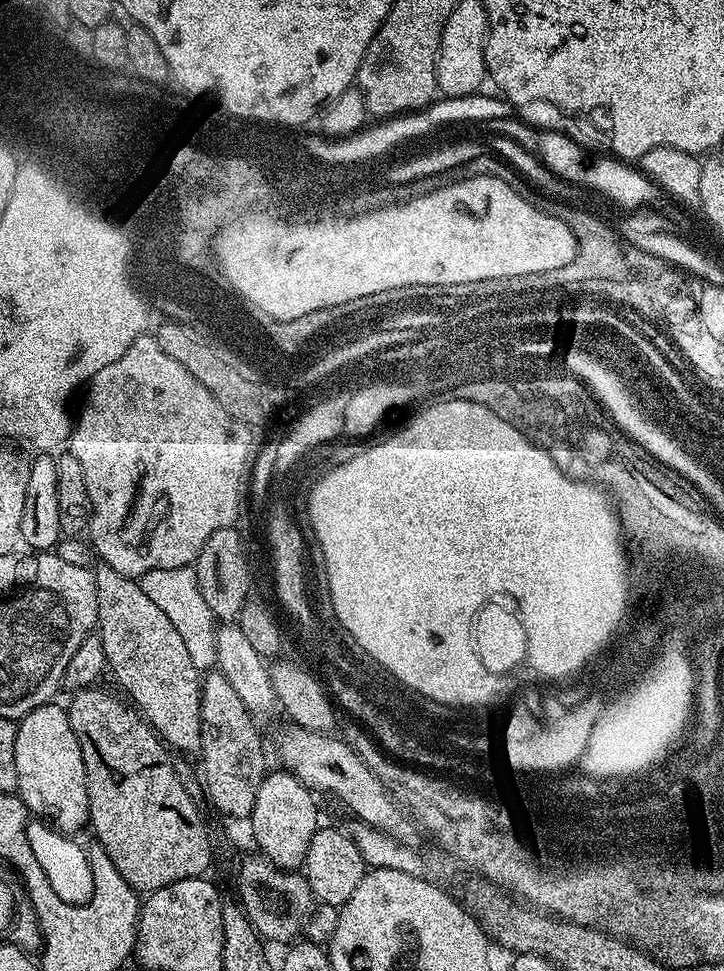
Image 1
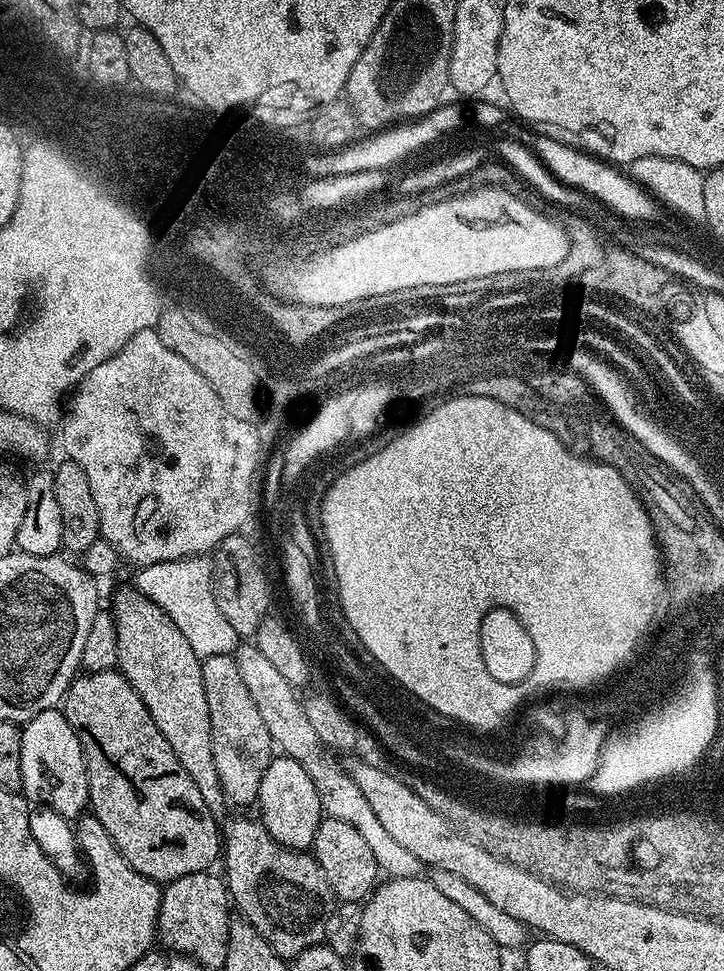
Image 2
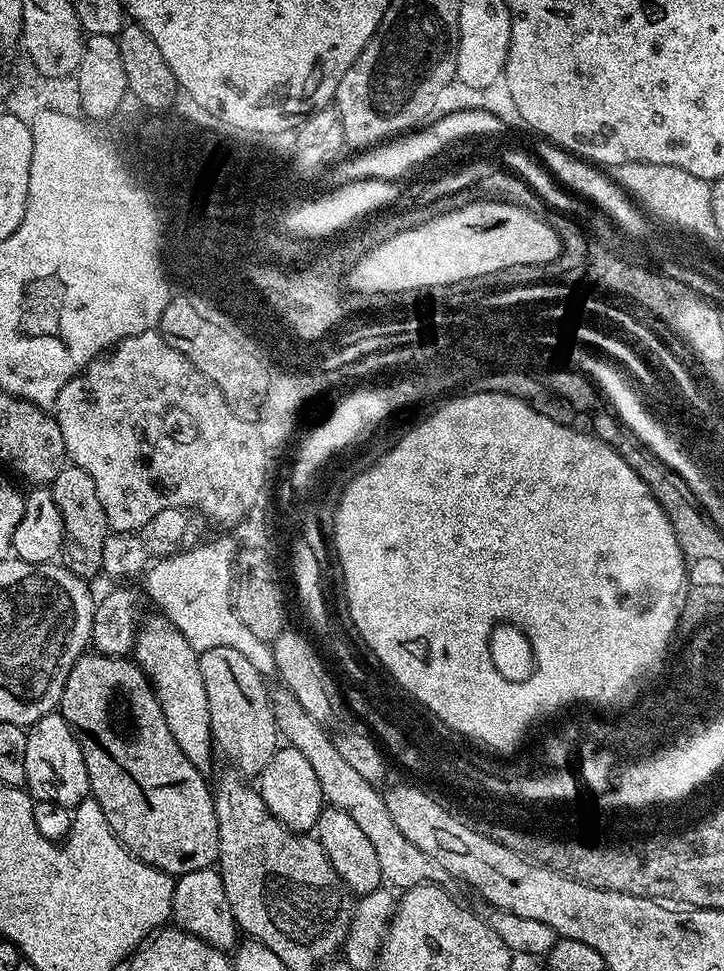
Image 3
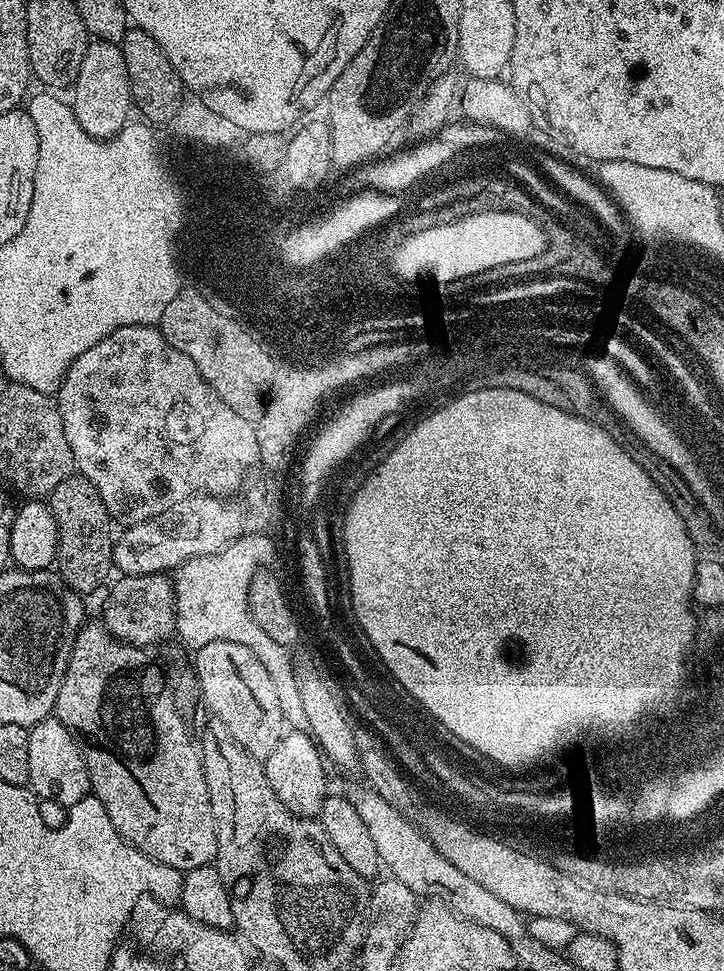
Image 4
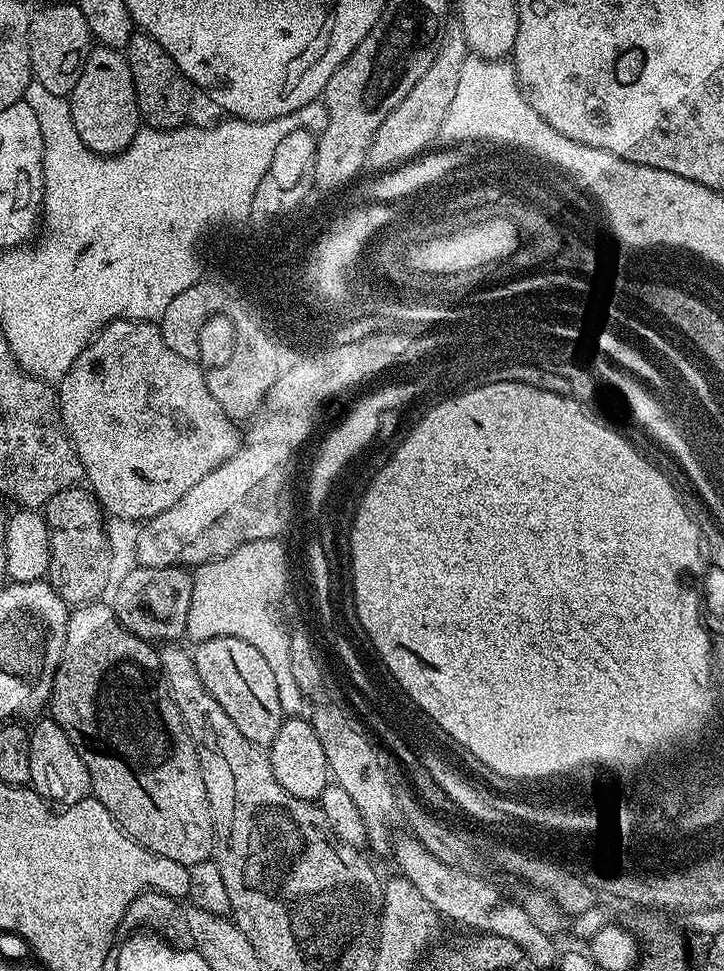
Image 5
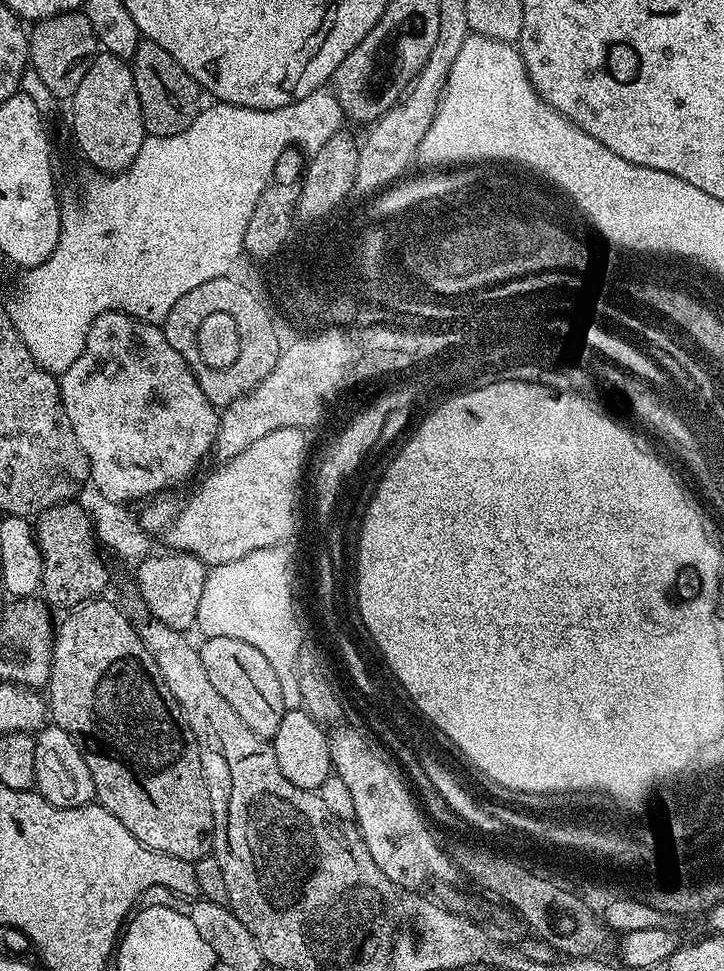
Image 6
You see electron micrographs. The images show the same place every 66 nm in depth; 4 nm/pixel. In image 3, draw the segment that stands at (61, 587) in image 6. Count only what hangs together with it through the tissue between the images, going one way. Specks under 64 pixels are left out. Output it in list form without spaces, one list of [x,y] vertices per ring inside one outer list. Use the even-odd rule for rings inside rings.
[[[66,466],[60,471],[58,478],[52,480],[50,487],[54,494],[54,502],[58,502],[58,510],[62,514],[63,567],[70,569],[76,576],[92,578],[95,572],[101,571],[102,546],[110,531],[106,510],[102,510],[102,502],[98,502],[98,490],[94,487],[94,478],[90,478],[86,470]]]

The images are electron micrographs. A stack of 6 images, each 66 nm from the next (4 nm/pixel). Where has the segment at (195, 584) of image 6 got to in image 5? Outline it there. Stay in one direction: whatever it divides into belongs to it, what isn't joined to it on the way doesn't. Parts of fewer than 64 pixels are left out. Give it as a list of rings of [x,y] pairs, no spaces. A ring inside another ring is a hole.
[[[137,565],[123,582],[110,590],[110,596],[103,603],[109,605],[118,620],[140,640],[174,642],[187,631],[191,593],[192,577],[187,569]]]

